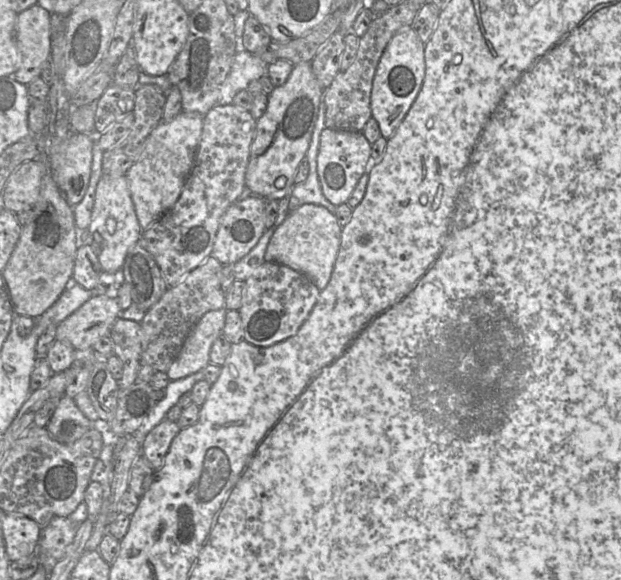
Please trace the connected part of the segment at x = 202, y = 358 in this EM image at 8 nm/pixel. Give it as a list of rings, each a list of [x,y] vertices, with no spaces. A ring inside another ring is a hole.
[[[226,309],[207,312],[189,333],[178,357],[166,372],[170,381],[202,371],[210,363],[210,350],[223,333]]]

